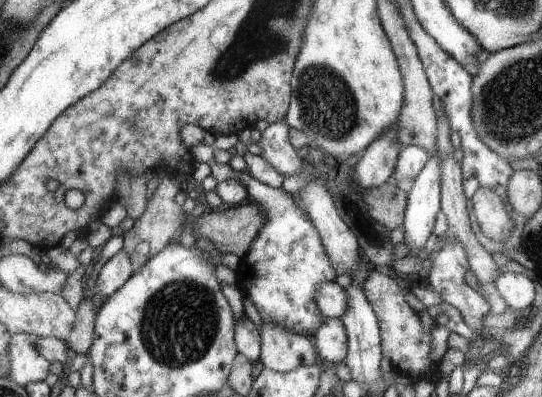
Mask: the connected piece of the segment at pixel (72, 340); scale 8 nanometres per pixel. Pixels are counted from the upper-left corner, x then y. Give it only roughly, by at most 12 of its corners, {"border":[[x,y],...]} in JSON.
{"border":[[91,296],[83,299],[67,347],[87,355],[92,347],[97,312]]}

